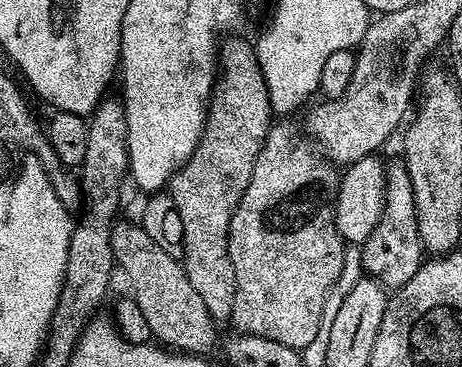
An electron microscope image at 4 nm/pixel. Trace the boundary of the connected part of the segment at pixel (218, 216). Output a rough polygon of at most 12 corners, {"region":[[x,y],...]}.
{"region":[[218,48],[194,154],[172,173],[186,278],[231,321],[230,218],[274,105],[256,49]]}

